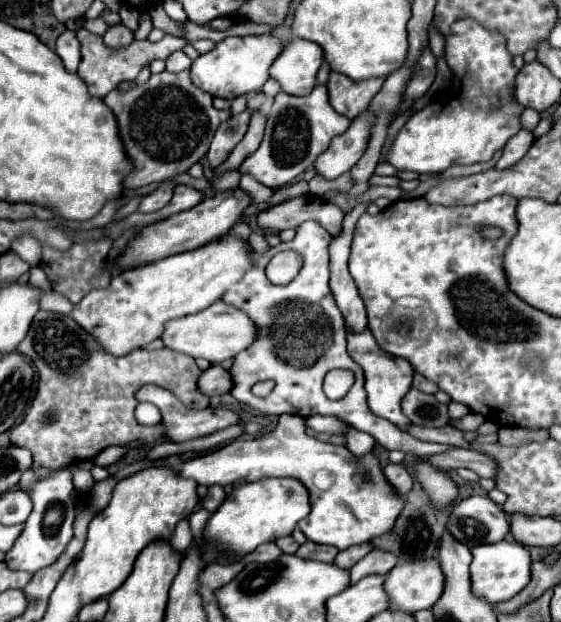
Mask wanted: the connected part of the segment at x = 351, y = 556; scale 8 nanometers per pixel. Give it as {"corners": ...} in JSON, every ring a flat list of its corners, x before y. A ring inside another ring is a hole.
{"corners":[[373,542,367,544,359,544,359,546,351,546,347,550,341,550,335,558,335,564,339,568,351,568,355,562,359,562,363,556,367,556,373,550]]}

